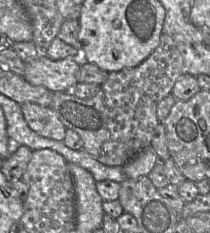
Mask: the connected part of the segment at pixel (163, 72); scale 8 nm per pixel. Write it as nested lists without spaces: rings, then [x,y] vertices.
[[[162,32],[159,45],[141,64],[109,72],[108,78],[93,97],[80,99],[71,92],[54,92],[49,107],[55,111],[67,129],[79,134],[83,149],[94,159],[107,166],[123,166],[142,149],[150,146],[154,130],[160,122],[156,114],[158,103],[171,93],[177,79],[184,74],[183,65],[183,57],[174,40]]]

